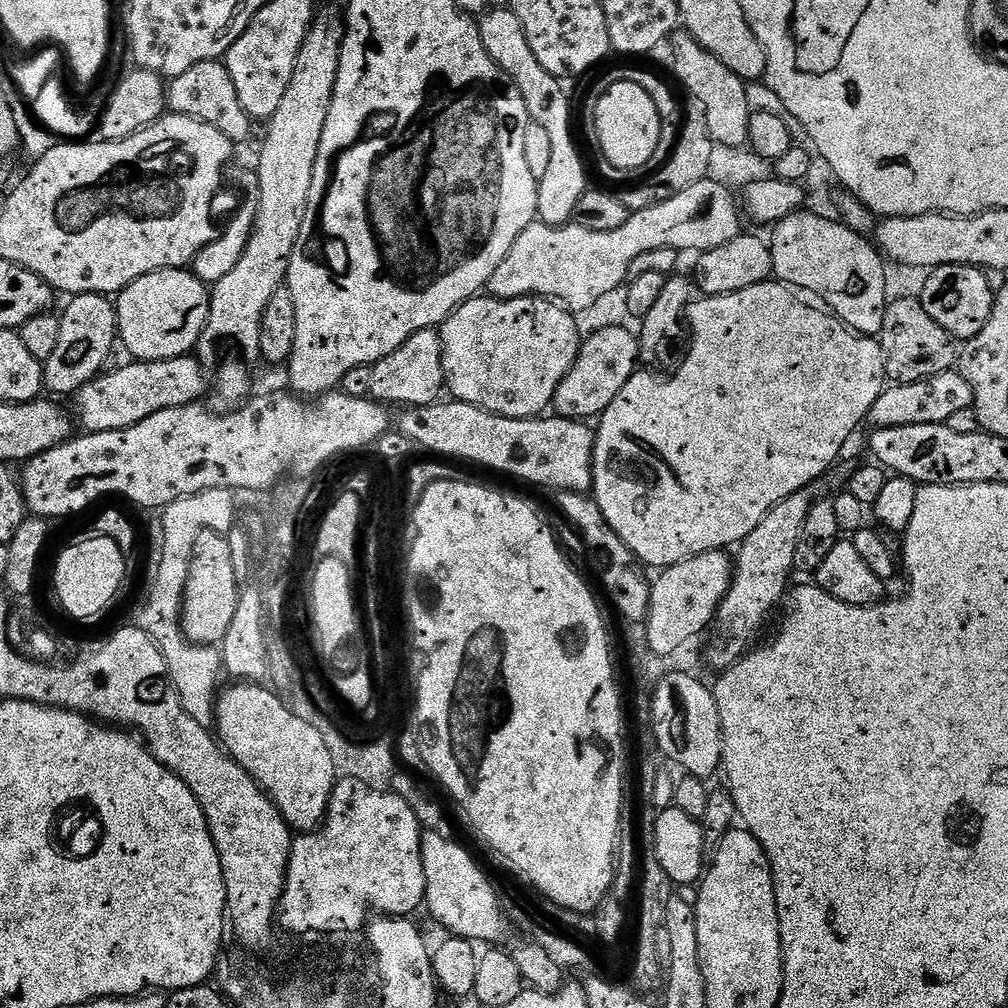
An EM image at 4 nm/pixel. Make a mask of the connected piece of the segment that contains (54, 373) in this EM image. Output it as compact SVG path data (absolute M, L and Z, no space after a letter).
M100 293L82 294L67 301L64 312L59 313L62 326L58 347L44 365L44 386L53 397L75 397L87 384L105 371L108 359L112 356L112 347L118 344L116 327L116 306L109 297Z

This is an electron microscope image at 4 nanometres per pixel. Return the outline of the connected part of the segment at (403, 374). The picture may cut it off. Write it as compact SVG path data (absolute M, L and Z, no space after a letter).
M427 328L414 335L403 344L394 354L379 360L377 364L371 365L373 377L371 379L371 399L385 405L404 404L400 406L411 406L414 408L424 408L428 404L435 404L441 399L440 391L445 391L444 367L442 366L442 338L436 328Z

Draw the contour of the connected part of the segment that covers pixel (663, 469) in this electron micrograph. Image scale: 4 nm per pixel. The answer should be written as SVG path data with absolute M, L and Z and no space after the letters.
M765 282L746 286L746 290L738 290L734 294L693 299L686 317L690 334L692 330L692 349L689 350L684 365L673 374L672 381L654 386L653 380L648 378L644 370L637 370L630 382L622 386L618 398L614 398L614 402L610 402L608 409L598 417L600 429L597 427L594 432L590 492L598 502L602 514L606 514L610 530L614 530L618 538L622 538L622 542L641 565L649 564L655 570L663 570L700 554L728 550L731 549L731 544L743 544L744 539L760 525L762 518L766 518L766 514L770 514L770 510L778 506L778 502L790 498L790 494L798 494L798 490L821 479L825 475L823 472L839 458L840 451L855 434L856 427L867 421L869 410L885 390L888 374L879 339L853 332L848 325L836 319L831 311L823 307L811 308L806 301L799 298L804 299L789 285Z

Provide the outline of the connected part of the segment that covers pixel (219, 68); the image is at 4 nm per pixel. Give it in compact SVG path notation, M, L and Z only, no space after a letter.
M220 60L198 62L198 66L190 66L186 74L171 77L166 84L166 108L169 113L193 116L214 126L214 130L222 130L222 134L233 142L246 139L254 127L252 117L242 110L242 102L238 99L238 90L234 87L234 78L230 78L227 63Z

